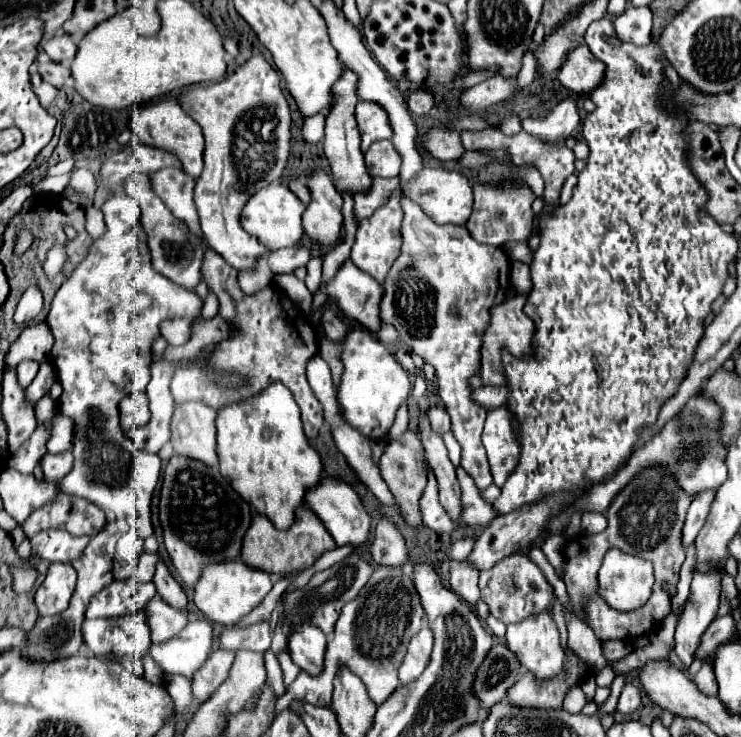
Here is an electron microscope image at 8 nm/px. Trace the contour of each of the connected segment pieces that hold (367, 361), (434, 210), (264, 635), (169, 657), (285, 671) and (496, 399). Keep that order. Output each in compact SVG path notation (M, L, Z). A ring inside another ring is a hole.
M352 329L348 337L342 341L342 363L344 375L338 389L338 401L344 409L344 419L358 429L368 439L382 439L388 435L394 425L396 411L404 405L412 391L412 381L406 369L398 363L398 359L384 347L370 331Z
M426 167L420 171L406 187L406 195L422 205L422 209L440 225L452 223L452 225L466 225L466 219L470 217L472 207L472 187L466 179L466 175L458 171L446 171L446 169L430 169Z
M258 621L256 625L248 625L248 627L226 627L224 633L220 635L220 647L222 649L250 649L250 651L266 651L270 647L272 635L270 635L270 627L268 621Z
M196 619L188 623L174 639L162 645L152 645L150 657L154 657L166 673L190 679L190 675L194 675L194 671L198 671L198 667L202 667L212 653L212 643L212 623L206 619Z
M282 651L277 654L277 659L280 661L280 667L282 667L282 679L284 679L284 687L288 689L290 687L290 683L300 675L300 667L298 665L294 665L294 661L290 659L290 655L288 655L288 651Z
M478 387L472 393L472 399L486 409L496 409L506 403L506 387Z

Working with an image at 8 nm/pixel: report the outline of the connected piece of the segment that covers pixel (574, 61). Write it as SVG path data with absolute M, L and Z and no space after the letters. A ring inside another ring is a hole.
M582 43L570 55L566 55L562 67L556 73L556 79L574 93L588 93L600 85L604 77L604 65L590 53Z

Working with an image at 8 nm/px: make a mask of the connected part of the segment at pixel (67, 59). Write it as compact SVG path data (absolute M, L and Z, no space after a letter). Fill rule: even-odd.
M62 35L62 37L56 37L52 41L46 41L42 43L42 49L46 51L46 55L54 61L54 63L72 63L74 61L74 55L76 55L76 39L72 35Z

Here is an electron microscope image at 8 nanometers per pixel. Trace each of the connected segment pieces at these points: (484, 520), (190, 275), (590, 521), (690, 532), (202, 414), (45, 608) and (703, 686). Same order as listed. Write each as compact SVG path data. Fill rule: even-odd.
M456 467L456 475L462 487L462 521L470 527L488 527L498 517L498 513L480 497L474 479L470 479L462 467Z
M134 173L126 179L124 183L126 193L140 203L142 209L142 225L148 235L148 249L152 255L152 267L168 277L170 281L178 283L184 289L194 289L202 281L202 259L208 249L206 241L202 237L196 237L194 233L188 231L186 223L178 221L172 211L160 201L160 197L154 195L150 189L150 181L144 173Z
M584 513L582 515L582 531L594 535L608 527L608 519L602 513Z
M704 491L704 493L696 495L694 501L690 503L690 509L688 509L688 515L686 515L686 523L684 523L684 529L682 529L682 545L686 549L688 549L688 545L694 543L698 531L702 529L712 499L714 499L714 491Z
M178 403L170 423L170 443L178 455L216 465L216 411L206 403Z
M52 563L44 583L36 591L36 607L40 615L56 615L68 607L74 593L76 571L70 563Z
M704 661L702 669L696 673L694 685L704 695L718 695L718 687L714 687L714 673L712 673L712 663L710 661Z

